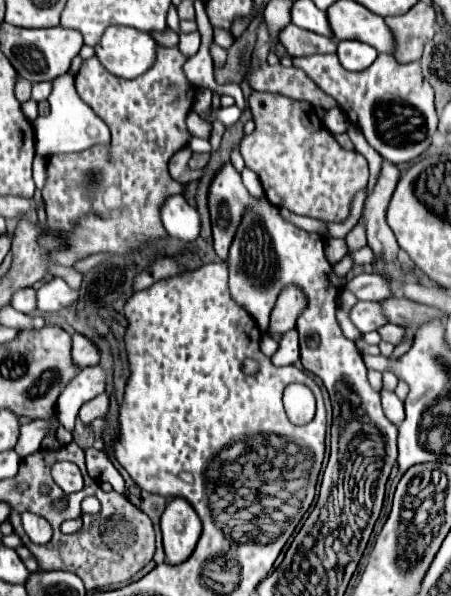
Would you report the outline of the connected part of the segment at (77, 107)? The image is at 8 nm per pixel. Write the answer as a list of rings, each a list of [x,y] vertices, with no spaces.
[[[65,73],[53,81],[53,91],[49,95],[51,113],[47,117],[37,117],[33,121],[35,129],[35,151],[41,157],[61,155],[61,153],[77,153],[83,149],[89,149],[97,143],[109,145],[109,129],[107,125],[93,113],[93,109],[79,97],[73,75]]]

